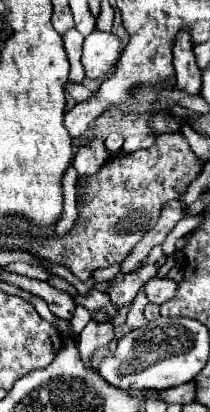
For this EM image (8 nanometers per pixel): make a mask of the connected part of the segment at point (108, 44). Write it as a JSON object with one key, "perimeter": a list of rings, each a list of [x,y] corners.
{"perimeter":[[[91,32],[83,42],[81,56],[81,64],[85,68],[87,78],[91,80],[105,78],[113,64],[119,60],[119,54],[121,54],[119,38],[105,32]]]}

